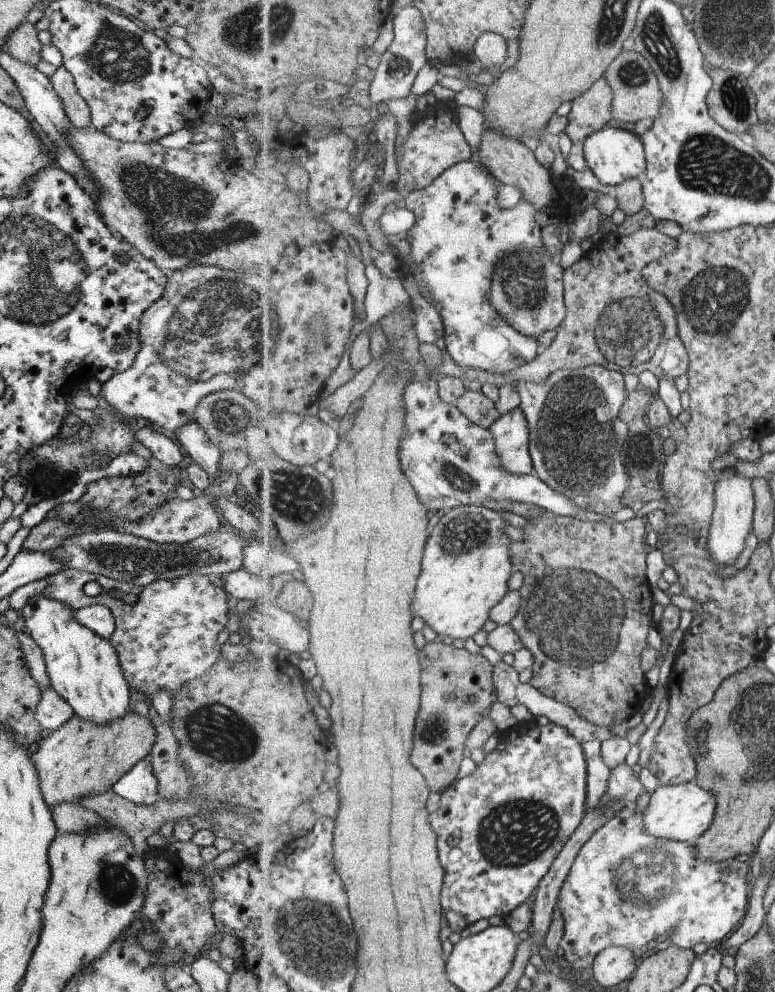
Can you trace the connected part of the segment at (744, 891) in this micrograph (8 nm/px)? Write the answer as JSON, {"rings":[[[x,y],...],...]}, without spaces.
{"rings":[[[626,808],[621,813],[618,813],[612,820],[609,820],[600,830],[597,830],[593,837],[581,848],[571,873],[567,876],[564,886],[562,887],[559,899],[558,908],[564,919],[564,935],[560,941],[560,951],[562,956],[566,958],[571,968],[576,972],[583,972],[583,969],[591,969],[593,962],[605,948],[611,946],[619,946],[637,950],[643,946],[654,945],[657,936],[670,936],[673,938],[674,945],[683,949],[692,949],[695,944],[703,943],[709,947],[718,946],[723,943],[728,937],[733,935],[742,921],[745,919],[748,912],[749,897],[749,880],[750,880],[750,864],[749,861],[741,862],[737,858],[729,858],[723,862],[716,862],[713,860],[701,860],[697,858],[695,848],[690,842],[663,840],[662,838],[655,838],[645,830],[645,818],[643,818],[644,811],[637,812],[632,808]]]}

